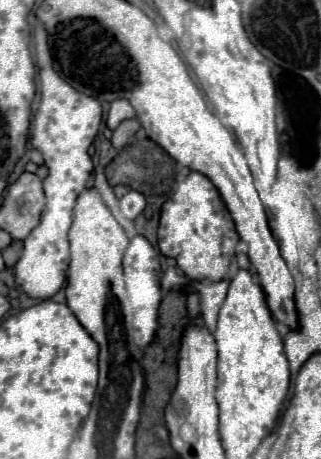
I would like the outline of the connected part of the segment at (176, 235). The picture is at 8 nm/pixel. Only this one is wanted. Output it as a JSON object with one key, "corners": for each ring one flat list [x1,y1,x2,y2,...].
{"corners":[[191,172,161,208,159,250,165,256,173,256,177,260,177,266,185,272,187,278,219,282,225,278,229,270,237,242,239,236,233,218,227,212,223,200,219,198,217,188,207,176]]}

